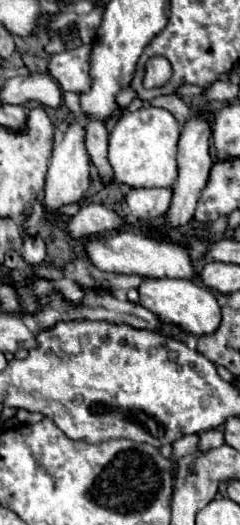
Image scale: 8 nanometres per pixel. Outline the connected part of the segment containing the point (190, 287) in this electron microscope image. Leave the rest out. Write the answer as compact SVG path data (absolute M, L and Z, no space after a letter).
M145 278L139 286L139 304L155 312L165 324L179 324L183 330L187 330L193 336L213 334L221 324L221 308L215 296L207 288L197 286L191 280Z

